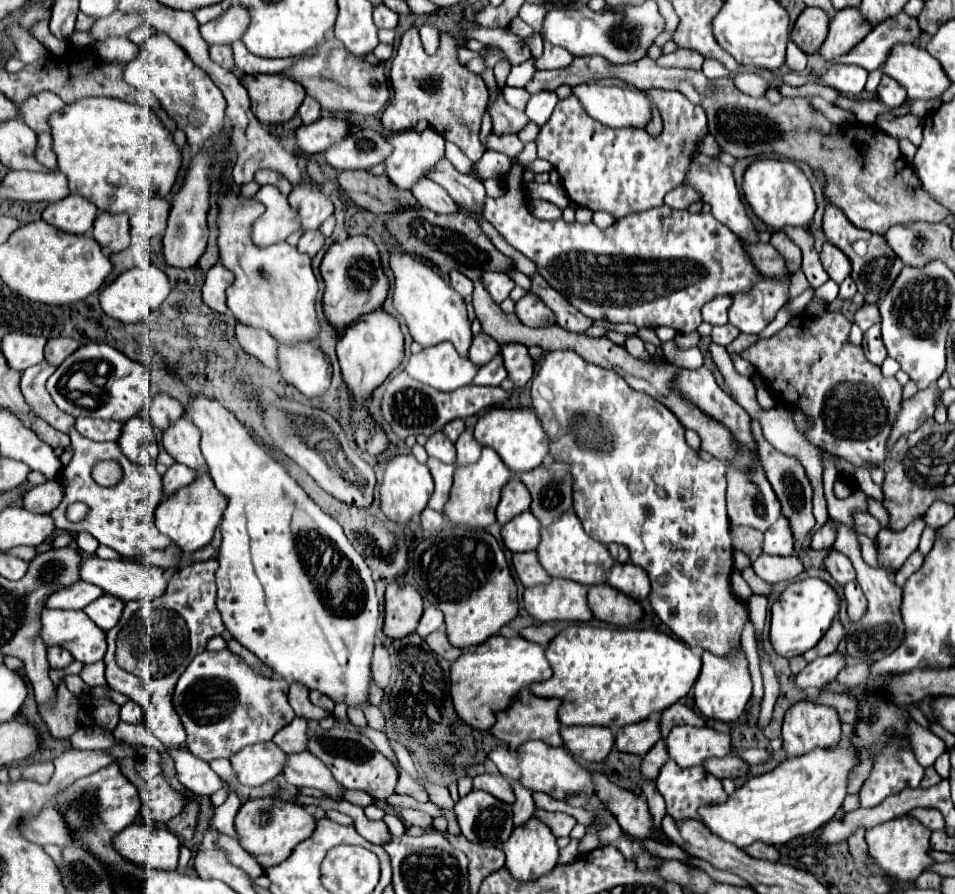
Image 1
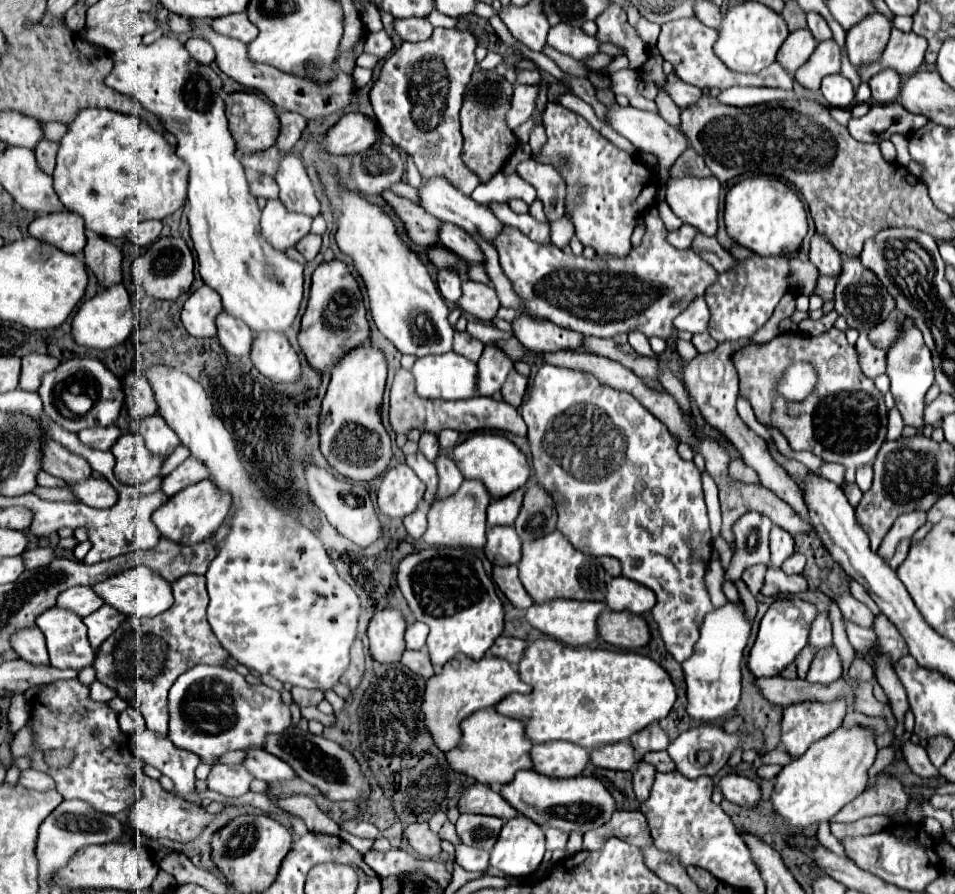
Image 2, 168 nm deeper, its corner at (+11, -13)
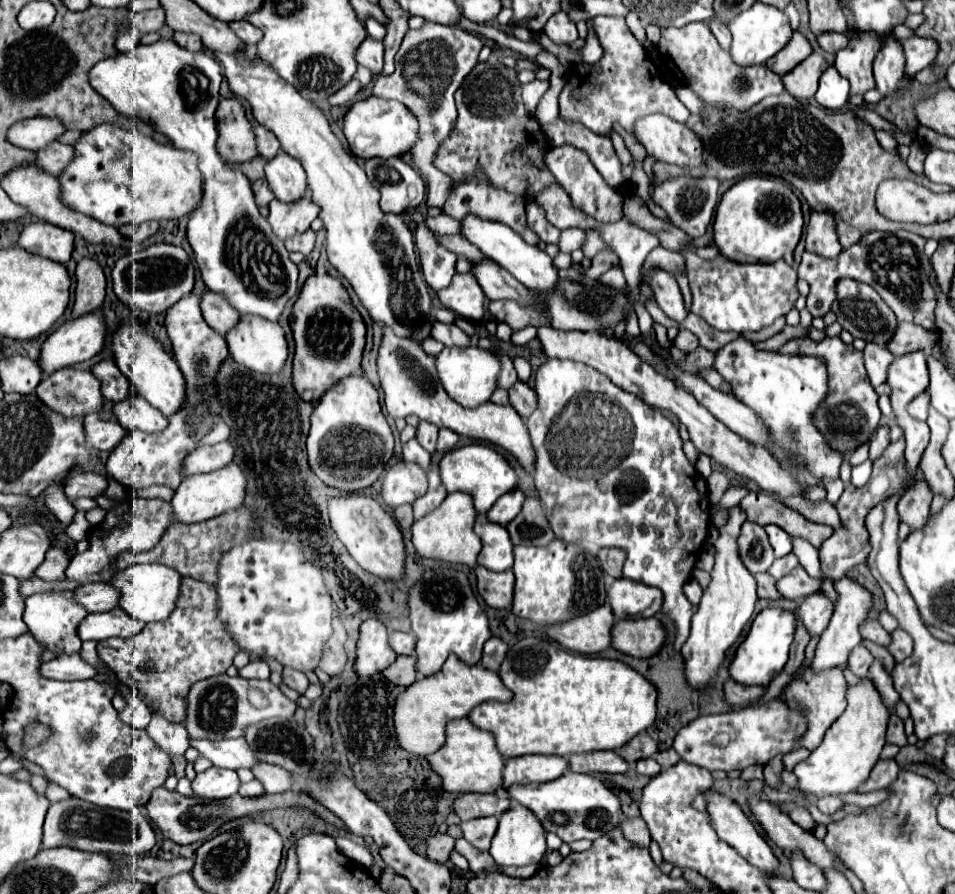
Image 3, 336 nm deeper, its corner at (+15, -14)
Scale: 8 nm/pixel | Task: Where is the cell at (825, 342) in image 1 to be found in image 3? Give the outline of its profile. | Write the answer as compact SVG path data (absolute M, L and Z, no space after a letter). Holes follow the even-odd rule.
M796 337L790 339L786 345L776 349L780 355L810 355L820 357L826 361L828 367L828 395L824 403L814 413L814 425L824 435L824 441L828 447L840 453L852 453L860 445L868 443L872 433L880 425L880 407L878 407L878 395L868 383L862 351L856 351L852 345L842 343L840 337L824 337L822 341L812 341L810 337Z

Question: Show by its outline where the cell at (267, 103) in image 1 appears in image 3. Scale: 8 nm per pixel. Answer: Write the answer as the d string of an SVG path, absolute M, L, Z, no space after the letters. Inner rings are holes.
M222 99L216 109L216 119L220 127L216 147L226 163L238 165L258 155L256 133L246 115L246 107L240 103L240 99Z

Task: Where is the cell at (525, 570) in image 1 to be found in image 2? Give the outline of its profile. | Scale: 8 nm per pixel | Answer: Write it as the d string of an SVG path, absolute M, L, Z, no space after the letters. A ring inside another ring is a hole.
M494 566L492 570L492 580L496 586L504 592L504 596L512 602L516 608L530 608L534 602L524 590L520 578L518 578L518 568L516 566Z

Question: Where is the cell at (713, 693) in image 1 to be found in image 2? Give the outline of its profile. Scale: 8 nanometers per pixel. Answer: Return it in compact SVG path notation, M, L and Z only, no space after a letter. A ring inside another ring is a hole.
M728 602L704 616L694 654L682 664L688 686L688 714L692 718L700 722L716 722L736 708L740 700L740 664L748 636L750 622L742 602Z

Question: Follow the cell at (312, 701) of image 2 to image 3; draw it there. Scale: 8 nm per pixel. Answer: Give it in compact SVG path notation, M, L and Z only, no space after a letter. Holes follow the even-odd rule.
M284 669L284 673L282 673L282 681L284 681L290 689L296 689L300 695L304 695L304 691L308 689L308 679L306 679L306 675L302 675L300 671Z

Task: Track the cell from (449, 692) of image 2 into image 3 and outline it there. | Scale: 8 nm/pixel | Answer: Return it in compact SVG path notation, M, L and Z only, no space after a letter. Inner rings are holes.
M450 655L442 669L430 677L422 677L412 683L404 695L398 695L394 707L394 725L398 733L400 745L414 755L430 755L444 745L446 739L446 723L454 719L462 719L476 705L484 701L510 701L512 691L502 683L500 675L486 669L484 665L464 665L464 661Z

